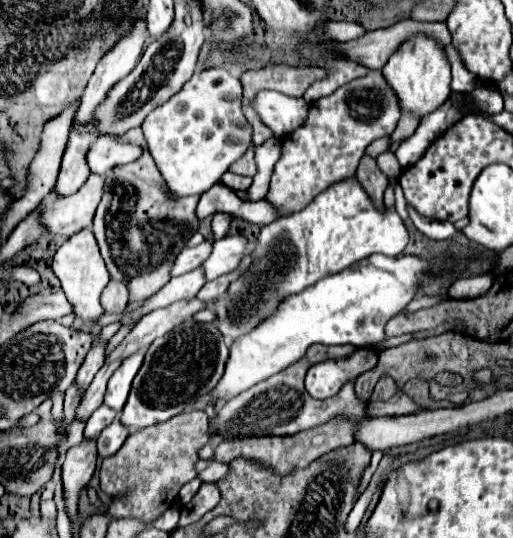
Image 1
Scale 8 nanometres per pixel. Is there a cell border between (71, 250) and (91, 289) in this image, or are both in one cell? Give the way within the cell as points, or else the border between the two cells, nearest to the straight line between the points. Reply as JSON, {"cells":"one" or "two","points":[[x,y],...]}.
{"cells":"one","points":[[85,268]]}

